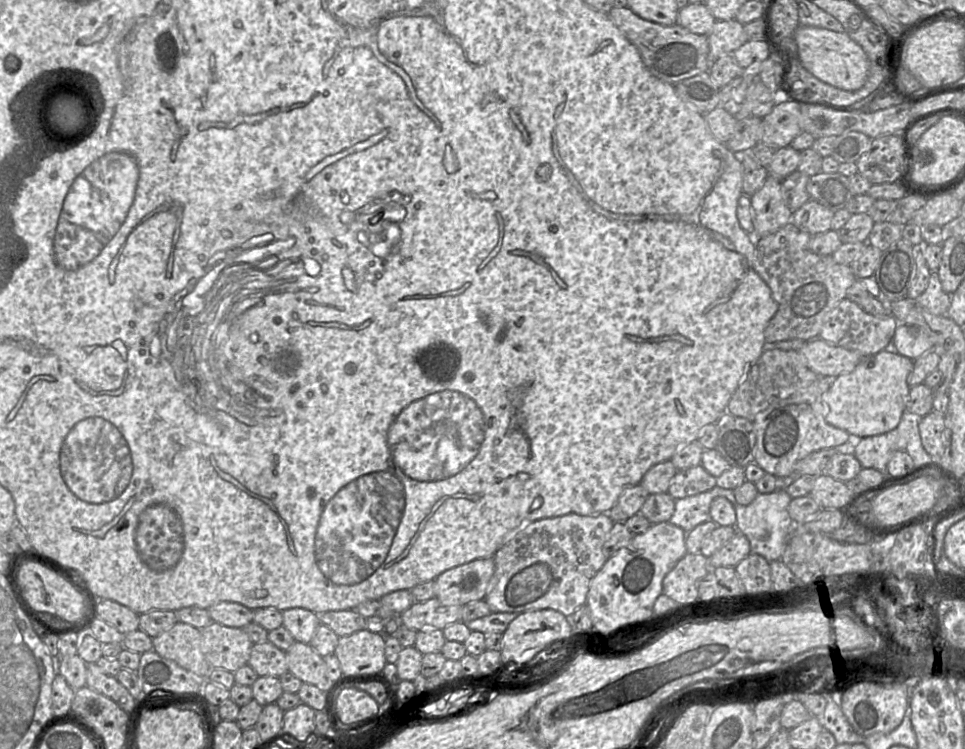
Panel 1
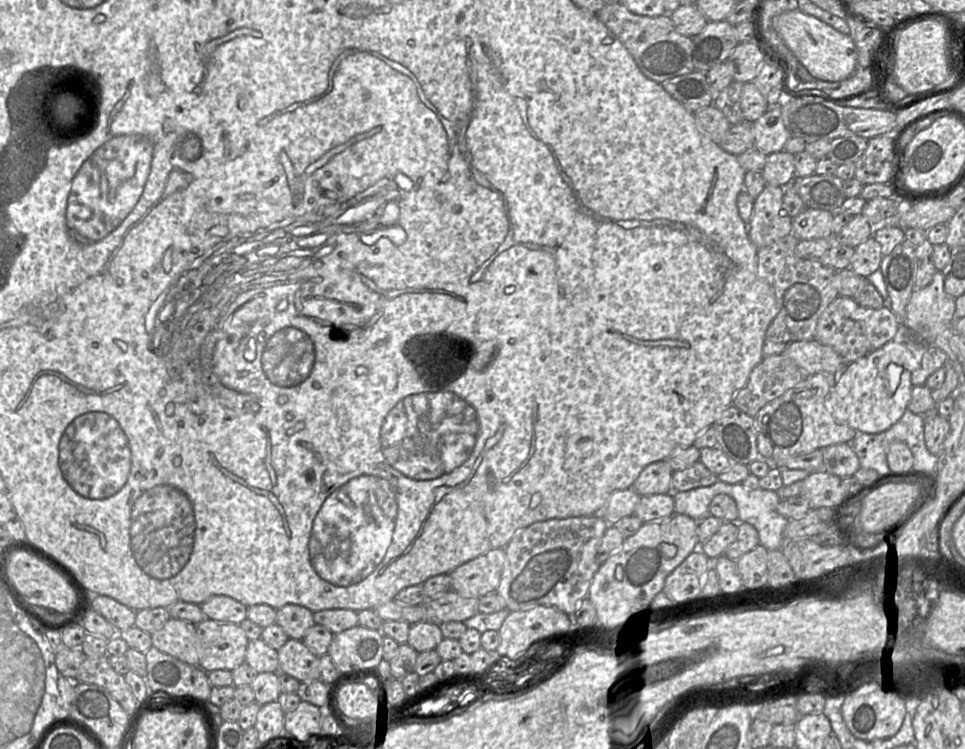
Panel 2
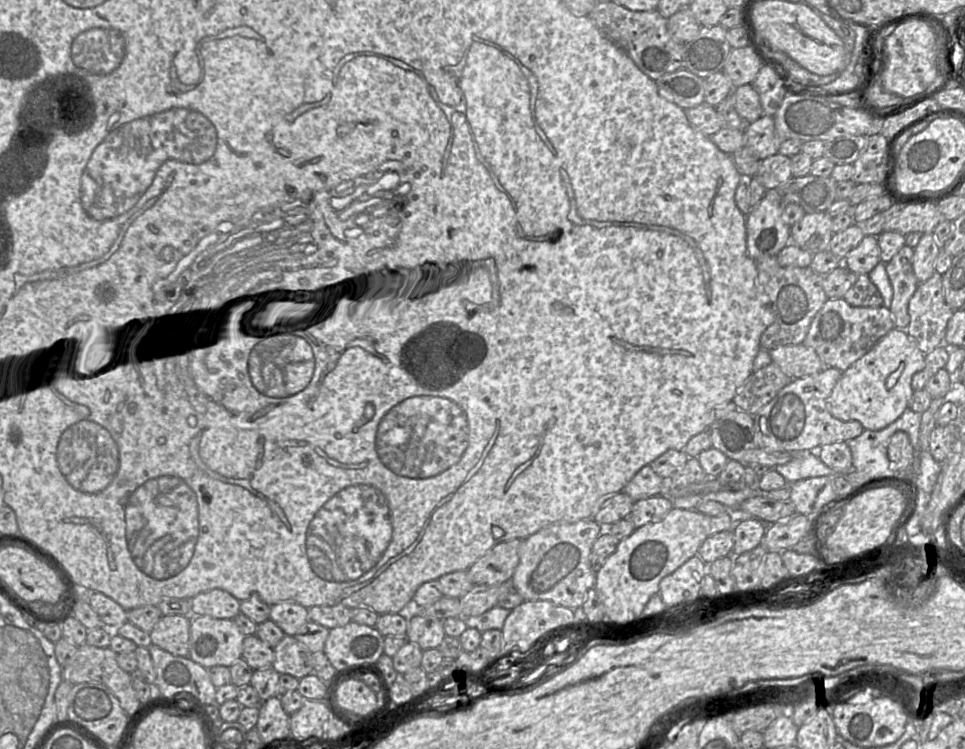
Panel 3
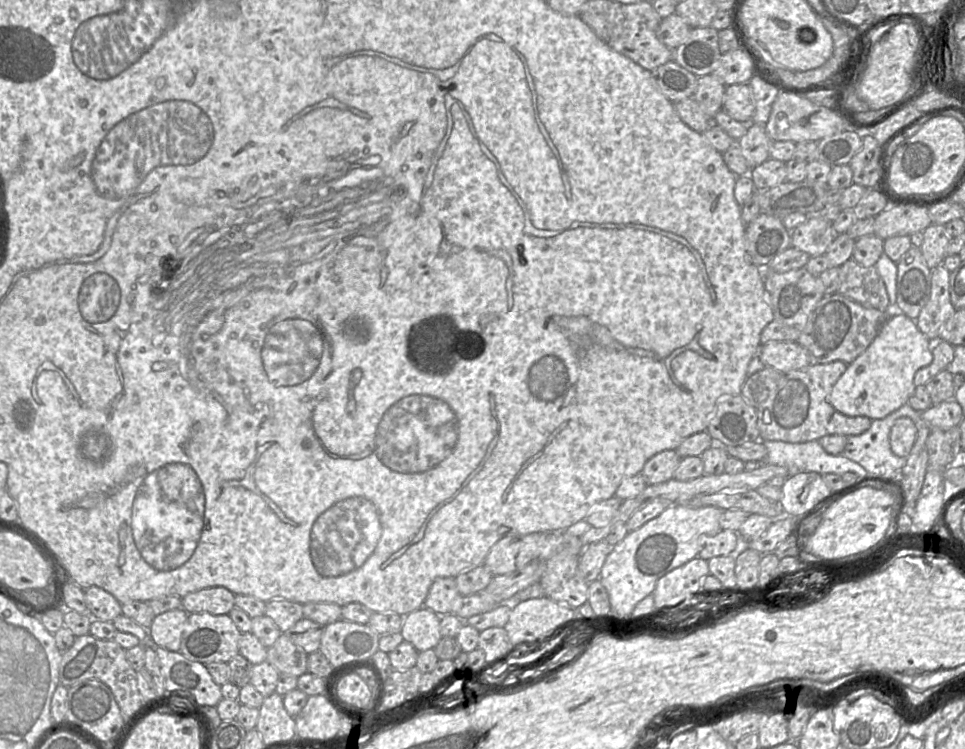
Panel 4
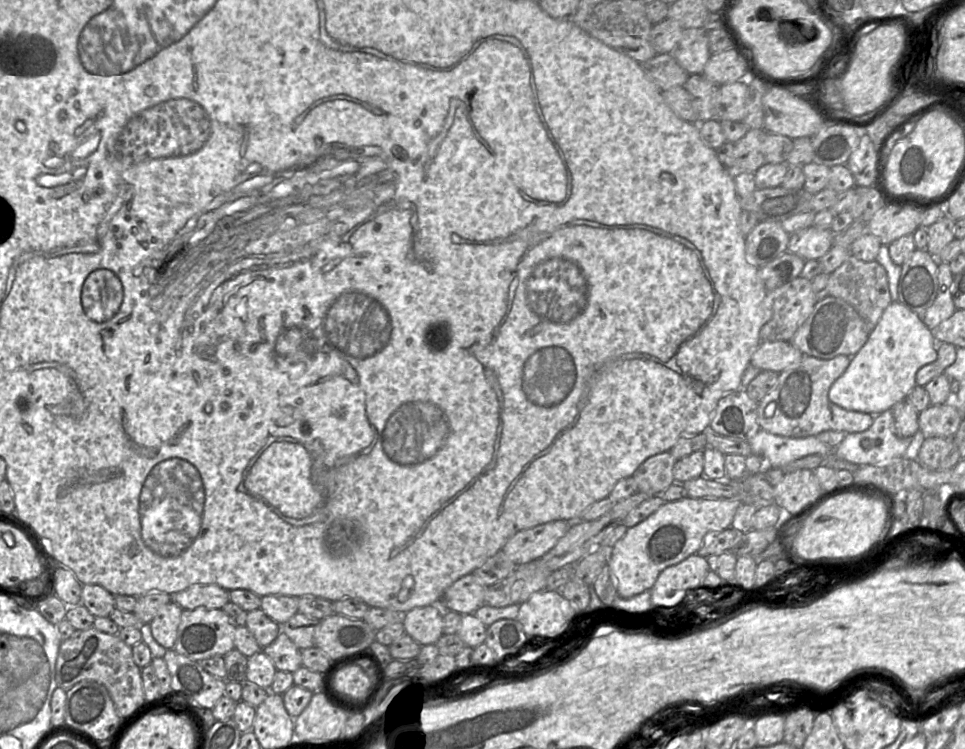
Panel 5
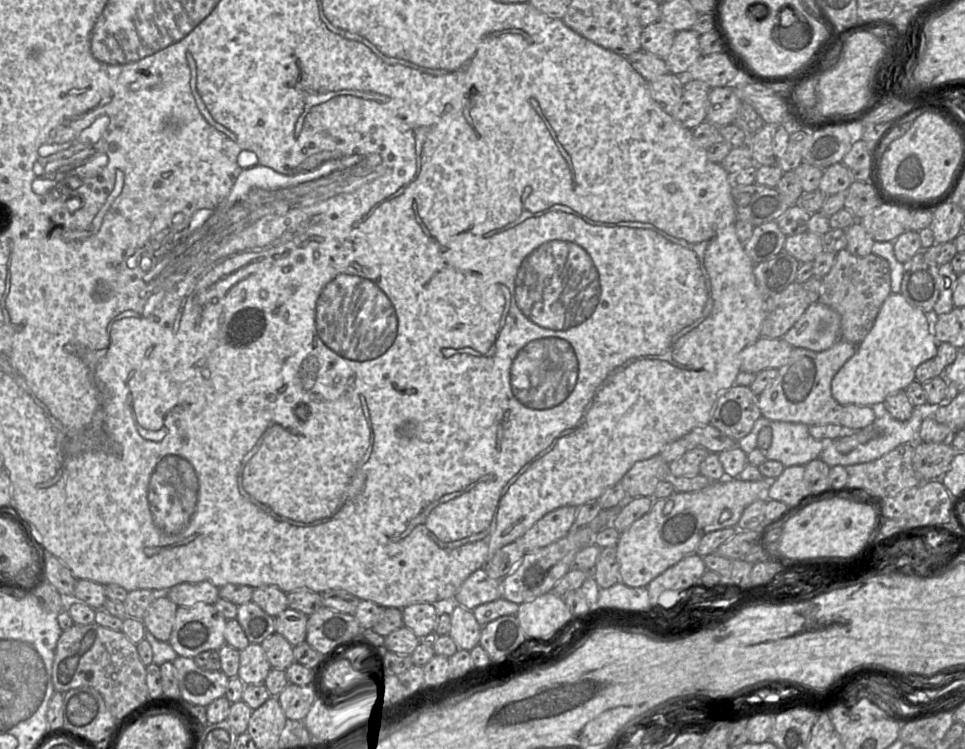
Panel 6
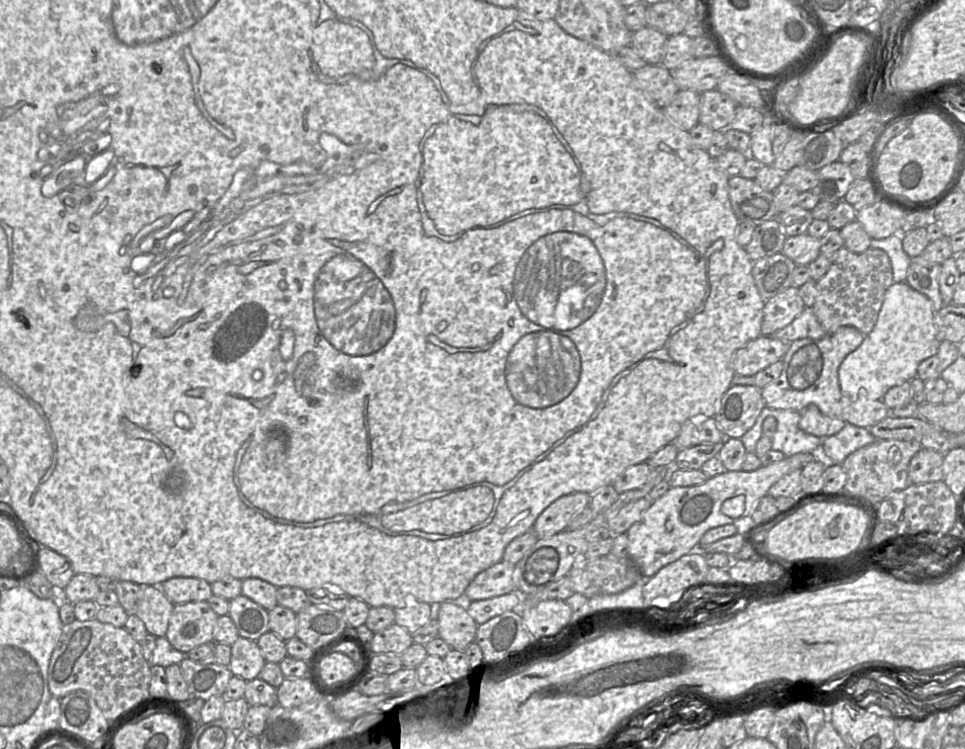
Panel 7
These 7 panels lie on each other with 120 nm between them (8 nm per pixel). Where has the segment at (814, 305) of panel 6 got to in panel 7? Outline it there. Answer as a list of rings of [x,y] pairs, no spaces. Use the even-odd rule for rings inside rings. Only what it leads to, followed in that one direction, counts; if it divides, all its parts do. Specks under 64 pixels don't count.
[[[805,307],[792,323],[772,334],[786,343],[804,338],[821,339],[825,335],[826,331],[818,322],[811,307]]]

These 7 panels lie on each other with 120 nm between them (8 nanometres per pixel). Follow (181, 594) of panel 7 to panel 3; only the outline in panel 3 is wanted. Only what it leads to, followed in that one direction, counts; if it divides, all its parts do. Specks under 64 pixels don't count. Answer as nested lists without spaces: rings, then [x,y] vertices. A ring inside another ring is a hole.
[[[213,589],[191,599],[191,615],[234,619],[240,614],[240,603],[241,601],[230,593],[221,589]]]

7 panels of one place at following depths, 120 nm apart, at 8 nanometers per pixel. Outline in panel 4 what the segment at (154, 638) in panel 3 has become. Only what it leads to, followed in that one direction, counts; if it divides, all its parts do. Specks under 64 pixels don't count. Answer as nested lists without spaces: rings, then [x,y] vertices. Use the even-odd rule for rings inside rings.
[[[179,608],[156,615],[148,629],[154,647],[180,652],[182,633],[188,614],[183,608]]]

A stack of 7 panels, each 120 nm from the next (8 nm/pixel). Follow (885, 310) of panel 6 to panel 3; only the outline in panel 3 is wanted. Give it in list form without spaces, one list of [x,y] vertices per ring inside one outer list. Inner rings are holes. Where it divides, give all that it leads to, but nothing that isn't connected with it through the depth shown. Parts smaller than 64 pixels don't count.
[[[893,328],[866,354],[842,372],[827,398],[827,409],[841,421],[858,421],[866,430],[880,430],[909,407],[912,377],[925,367],[925,354],[906,330]]]

